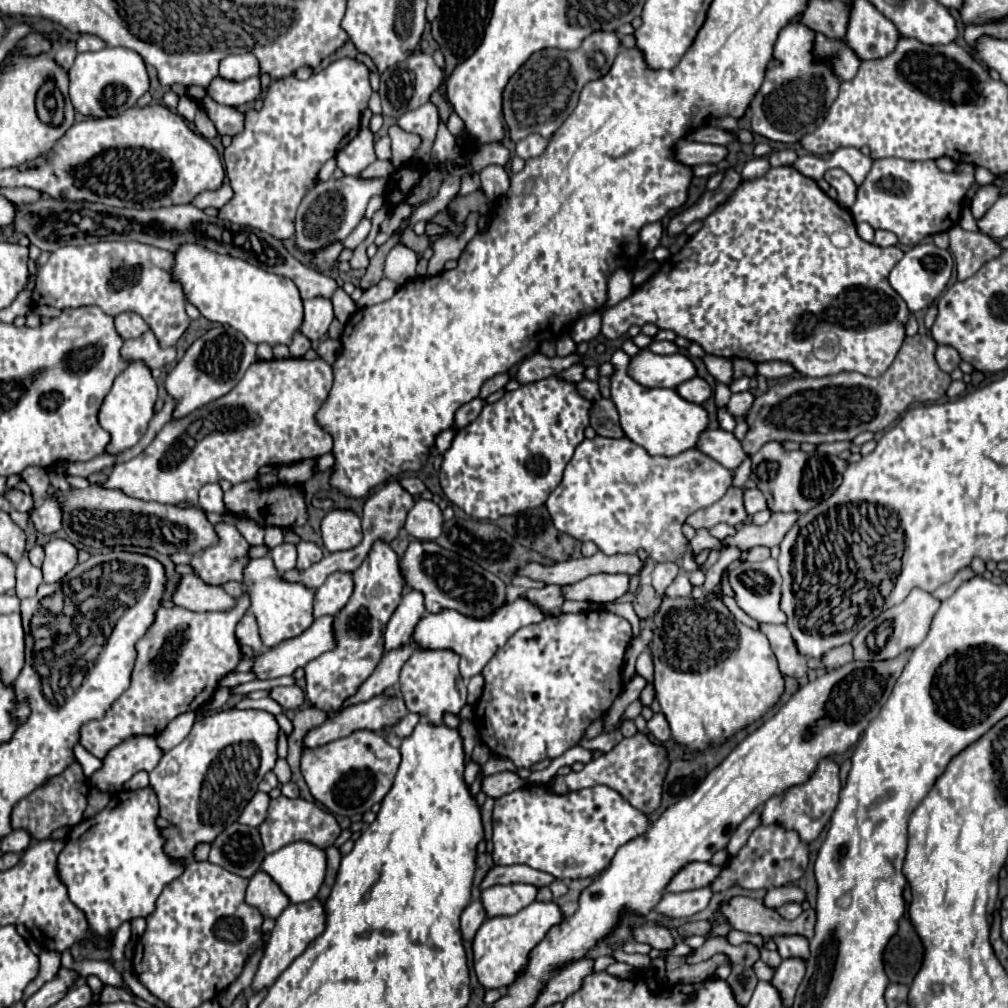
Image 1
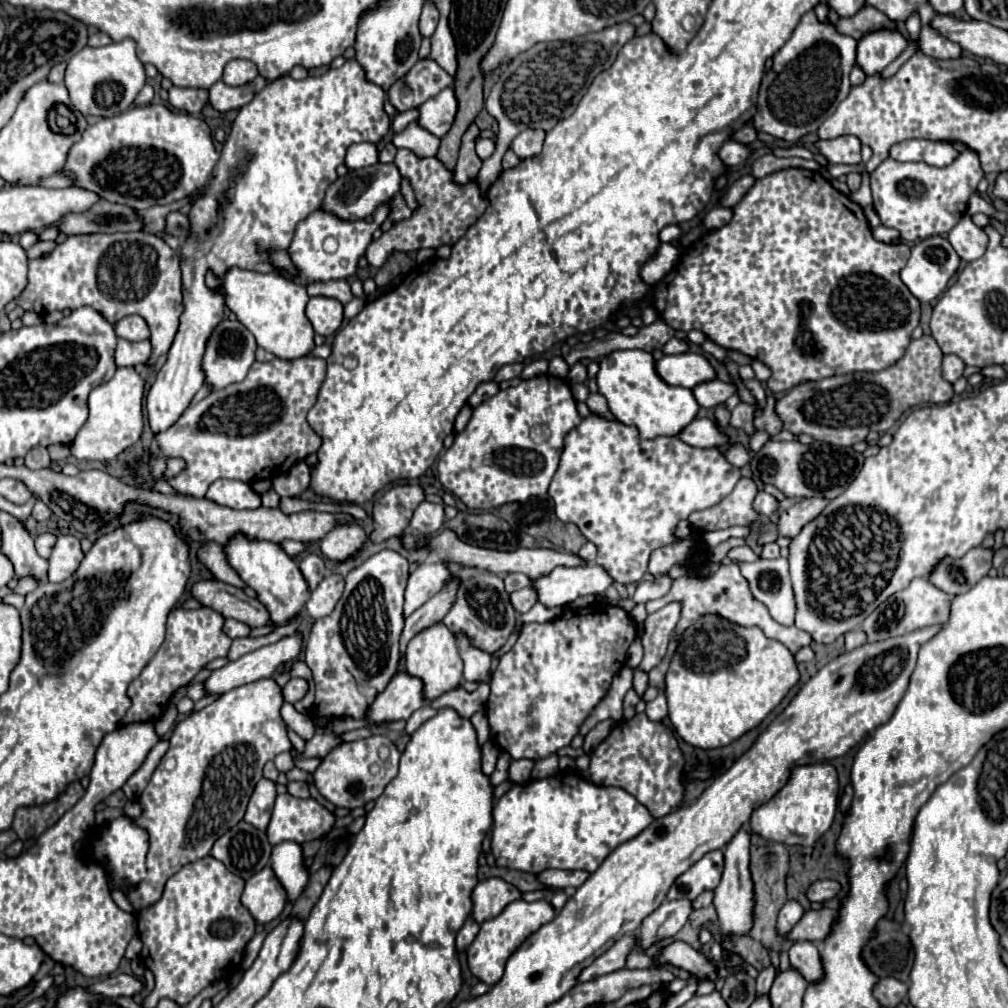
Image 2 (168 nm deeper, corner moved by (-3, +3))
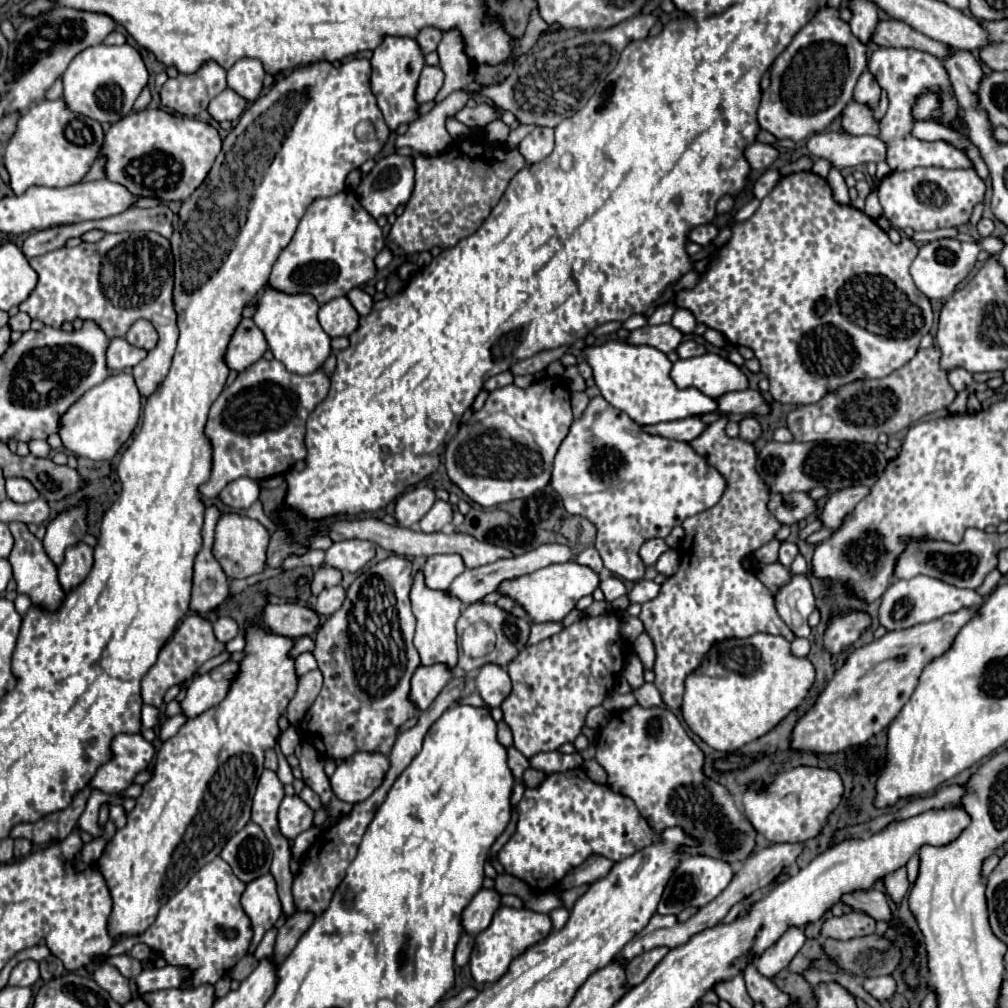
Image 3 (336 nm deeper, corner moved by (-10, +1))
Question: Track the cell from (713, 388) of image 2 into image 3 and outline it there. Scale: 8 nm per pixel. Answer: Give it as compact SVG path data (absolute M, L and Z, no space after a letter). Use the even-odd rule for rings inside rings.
M752 389L724 393L722 397L716 399L716 403L722 413L740 413L740 415L752 415L754 411L758 415L768 413L768 403L760 395L760 391L752 391Z

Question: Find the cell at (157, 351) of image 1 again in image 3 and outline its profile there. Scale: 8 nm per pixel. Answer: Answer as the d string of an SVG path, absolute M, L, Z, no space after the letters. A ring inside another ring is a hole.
M118 337L110 341L108 353L106 353L106 361L108 361L108 369L110 371L124 371L124 369L132 369L136 367L142 359L146 357L144 349L132 347L126 339Z

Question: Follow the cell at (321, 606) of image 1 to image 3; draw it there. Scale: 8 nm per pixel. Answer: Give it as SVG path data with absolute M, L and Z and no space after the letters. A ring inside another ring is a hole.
M334 585L334 587L326 587L318 599L316 599L316 605L314 605L314 611L322 617L328 617L332 615L334 611L338 611L342 607L346 599L346 591L342 585Z

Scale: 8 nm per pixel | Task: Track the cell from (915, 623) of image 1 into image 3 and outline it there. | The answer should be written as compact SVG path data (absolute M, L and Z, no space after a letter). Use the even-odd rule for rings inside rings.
M918 575L908 581L896 579L882 597L878 621L886 631L900 631L900 629L908 629L908 627L914 627L920 623L940 619L940 617L944 617L948 613L956 613L964 607L978 607L982 601L984 601L984 597L980 597L972 589L958 589L954 585L948 585L940 579L932 579L926 575Z

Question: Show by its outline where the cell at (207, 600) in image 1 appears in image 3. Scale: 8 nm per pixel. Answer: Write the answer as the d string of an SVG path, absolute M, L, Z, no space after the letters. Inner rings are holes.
M268 603L262 609L262 623L278 635L304 637L316 631L320 619L312 609L300 607L296 603L284 603L284 605Z

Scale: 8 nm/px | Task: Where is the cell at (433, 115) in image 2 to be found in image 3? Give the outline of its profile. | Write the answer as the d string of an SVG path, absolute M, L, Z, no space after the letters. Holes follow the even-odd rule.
M476 105L474 109L462 107L456 113L456 119L468 127L486 127L490 121L500 119L500 113L490 105Z

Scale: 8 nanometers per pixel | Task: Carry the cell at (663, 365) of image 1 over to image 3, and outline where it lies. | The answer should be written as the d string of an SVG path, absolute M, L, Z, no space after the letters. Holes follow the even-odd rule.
M720 355L678 359L672 367L670 377L680 389L696 387L712 399L718 399L728 391L740 391L748 387L746 375Z

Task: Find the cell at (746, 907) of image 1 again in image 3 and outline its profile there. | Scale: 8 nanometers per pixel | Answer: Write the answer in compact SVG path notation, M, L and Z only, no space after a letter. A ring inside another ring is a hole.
M846 913L840 917L830 917L822 923L820 929L820 937L822 939L840 939L840 941L848 941L854 937L862 937L862 935L870 935L876 931L876 921L866 915L866 913Z

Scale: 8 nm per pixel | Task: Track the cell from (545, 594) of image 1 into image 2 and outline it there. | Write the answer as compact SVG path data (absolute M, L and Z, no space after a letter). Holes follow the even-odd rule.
M525 587L525 589L513 591L513 593L509 595L509 599L511 599L511 605L515 607L517 613L527 613L527 611L537 603L535 593L533 593L533 587Z

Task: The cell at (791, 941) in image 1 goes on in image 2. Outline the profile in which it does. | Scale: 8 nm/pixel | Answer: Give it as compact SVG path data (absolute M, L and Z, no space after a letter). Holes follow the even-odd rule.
M803 941L803 943L795 943L789 949L789 959L793 969L797 969L801 973L801 977L807 983L815 983L819 979L823 979L823 963L821 963L821 955L815 943L811 941Z

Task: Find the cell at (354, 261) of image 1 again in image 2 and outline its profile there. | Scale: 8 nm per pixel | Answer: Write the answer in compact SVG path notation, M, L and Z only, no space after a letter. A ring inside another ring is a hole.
M399 149L395 157L395 165L399 167L401 175L409 179L419 207L413 211L409 219L393 223L393 227L387 233L371 241L365 257L373 267L381 267L393 251L411 253L421 247L437 249L439 245L455 245L465 235L465 231L483 215L485 207L489 205L489 199L487 195L481 195L477 181L469 181L465 185L455 183L453 171L449 171L437 157L421 159L409 149Z

